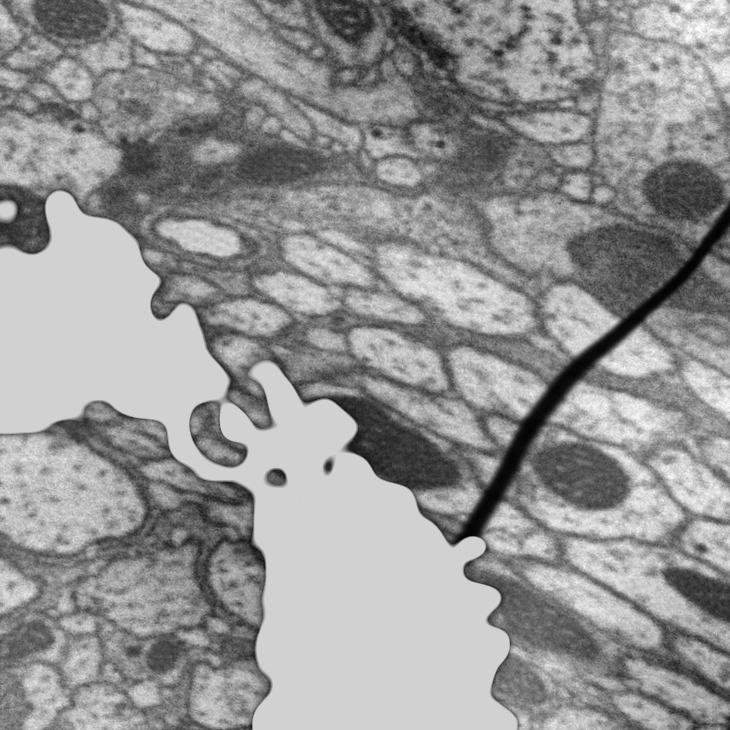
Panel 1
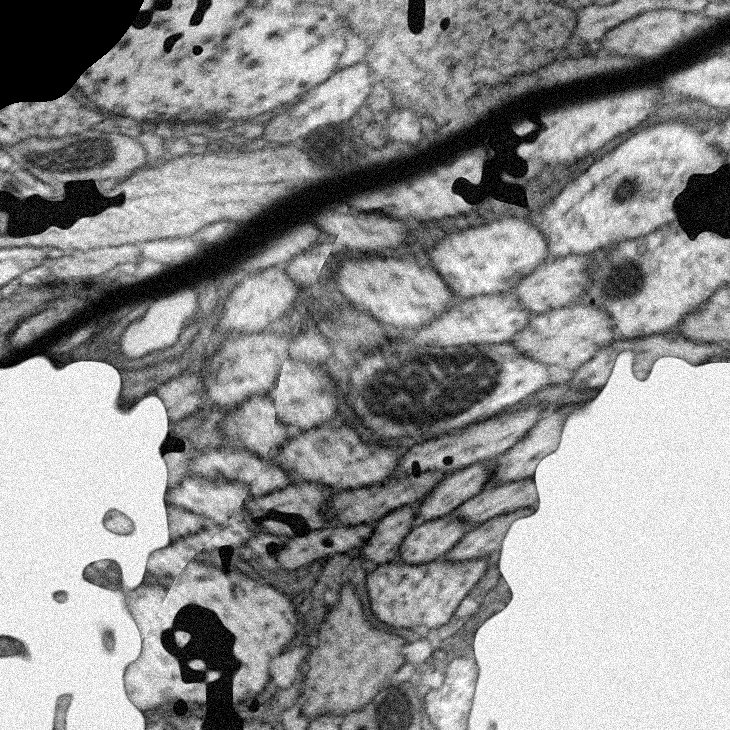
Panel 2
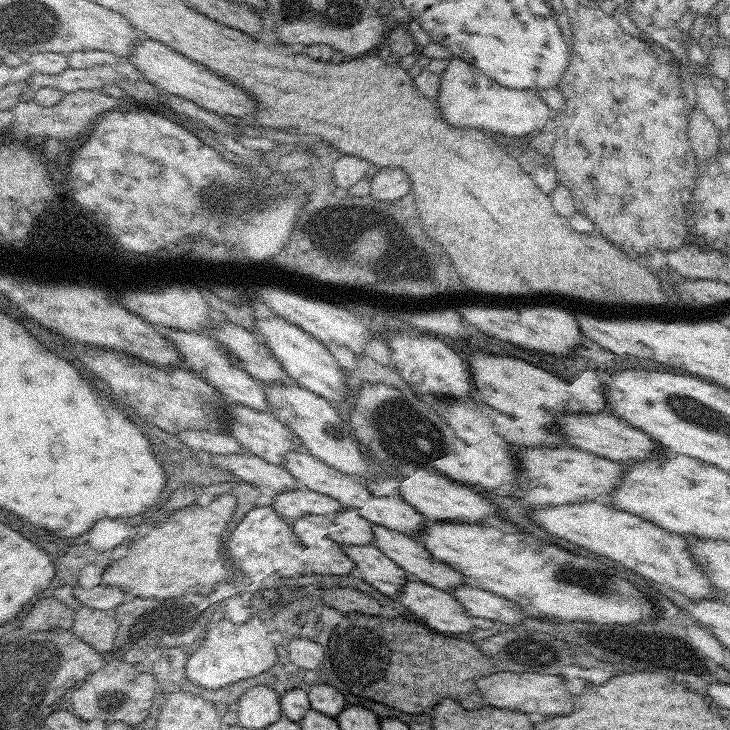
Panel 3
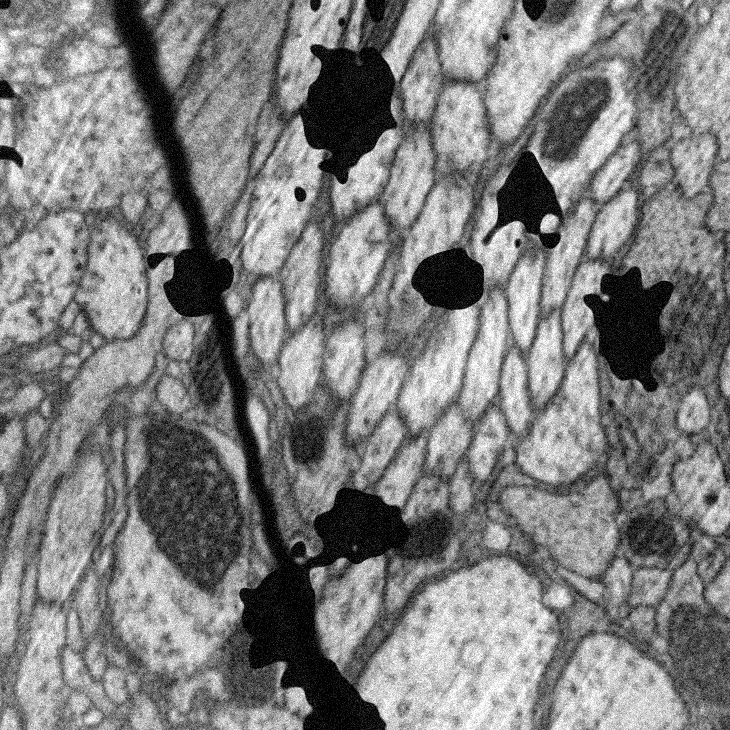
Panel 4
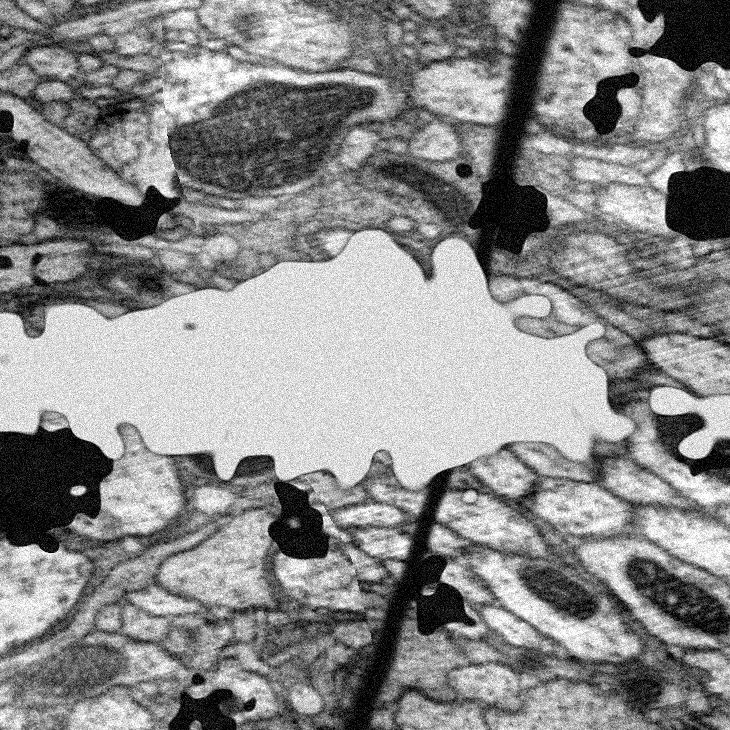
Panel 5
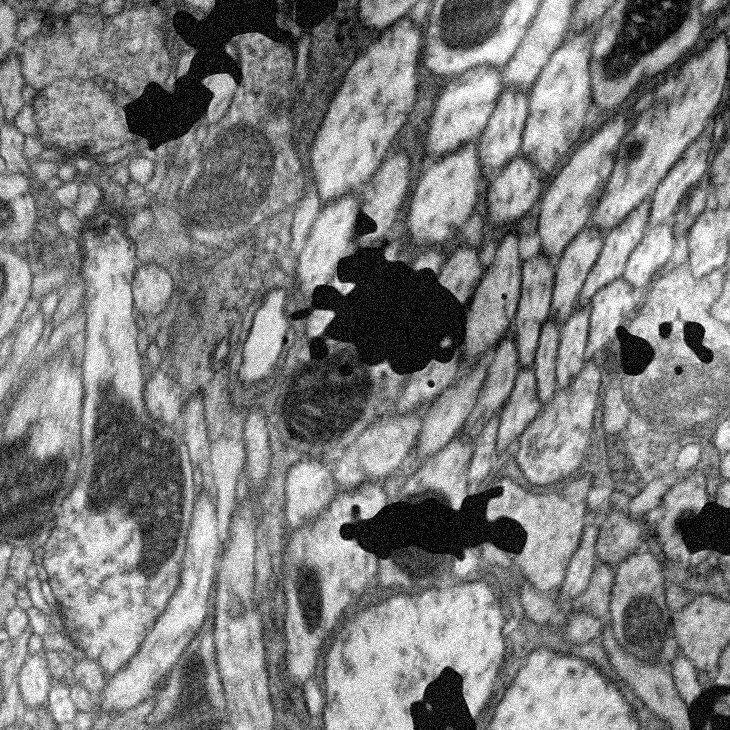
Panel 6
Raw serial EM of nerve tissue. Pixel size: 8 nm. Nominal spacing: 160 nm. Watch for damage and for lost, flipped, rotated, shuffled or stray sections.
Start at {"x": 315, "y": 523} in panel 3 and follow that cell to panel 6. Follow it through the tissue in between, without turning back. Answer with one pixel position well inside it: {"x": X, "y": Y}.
{"x": 570, "y": 360}

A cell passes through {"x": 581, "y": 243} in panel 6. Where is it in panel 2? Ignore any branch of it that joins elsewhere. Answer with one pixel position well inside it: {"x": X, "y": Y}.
{"x": 450, "y": 495}

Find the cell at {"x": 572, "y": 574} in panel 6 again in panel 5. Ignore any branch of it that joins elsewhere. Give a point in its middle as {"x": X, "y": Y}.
{"x": 152, "y": 599}

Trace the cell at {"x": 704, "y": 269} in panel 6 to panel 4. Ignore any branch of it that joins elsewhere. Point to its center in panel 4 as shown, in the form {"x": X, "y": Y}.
{"x": 693, "y": 157}

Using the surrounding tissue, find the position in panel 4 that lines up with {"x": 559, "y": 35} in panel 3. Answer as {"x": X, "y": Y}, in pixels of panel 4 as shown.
{"x": 38, "y": 208}

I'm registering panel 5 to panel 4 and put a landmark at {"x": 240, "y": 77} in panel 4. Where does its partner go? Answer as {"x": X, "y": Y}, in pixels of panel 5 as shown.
{"x": 662, "y": 287}

